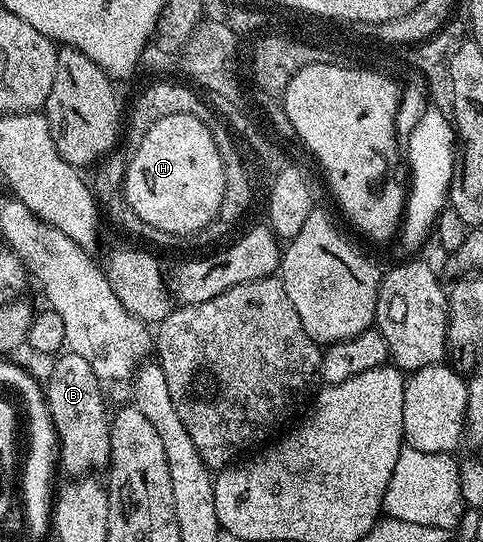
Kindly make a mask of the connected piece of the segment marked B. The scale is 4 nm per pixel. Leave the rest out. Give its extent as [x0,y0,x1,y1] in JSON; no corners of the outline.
[44,350,111,478]

